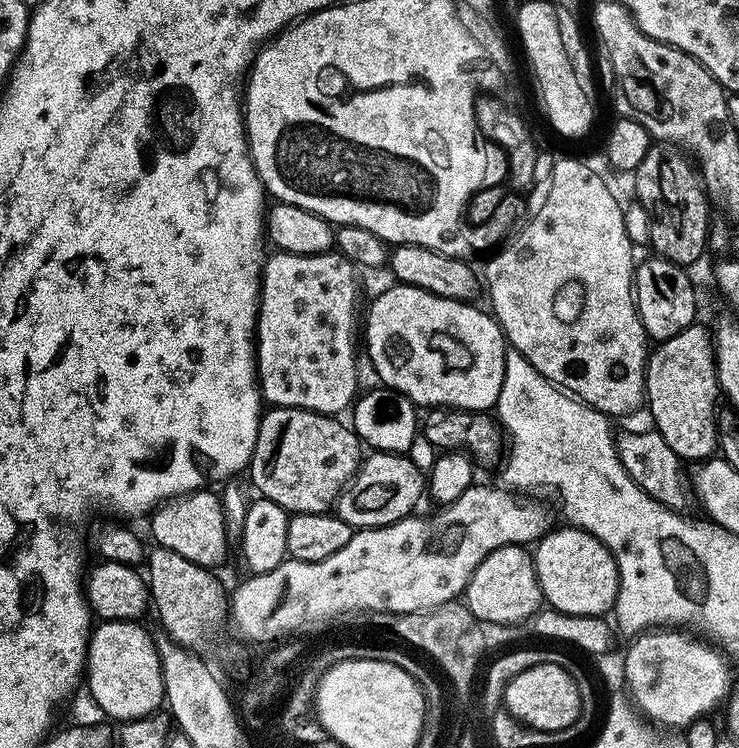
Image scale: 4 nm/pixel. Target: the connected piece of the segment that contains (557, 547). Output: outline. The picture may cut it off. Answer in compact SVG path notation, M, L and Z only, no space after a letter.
M571 526L561 527L561 532L549 531L543 540L539 541L534 552L536 573L540 579L540 588L544 599L553 609L572 616L603 617L613 611L616 595L620 592L620 571L616 559L610 554L608 547L589 532Z

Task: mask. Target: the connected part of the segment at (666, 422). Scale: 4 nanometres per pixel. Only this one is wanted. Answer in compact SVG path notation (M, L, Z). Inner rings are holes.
M701 326L663 341L651 353L646 365L646 408L652 411L655 431L666 438L670 450L685 462L703 462L718 452L716 399L722 393L717 376L717 351L714 336Z

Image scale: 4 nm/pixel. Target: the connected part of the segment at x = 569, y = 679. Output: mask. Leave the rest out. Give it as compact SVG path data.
M544 664L513 678L505 692L503 707L514 719L534 731L567 732L575 729L583 702L571 672L562 666Z

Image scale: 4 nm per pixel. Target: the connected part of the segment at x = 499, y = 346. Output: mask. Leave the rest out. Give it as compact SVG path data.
M395 286L389 292L384 292L372 304L368 316L366 312L366 324L368 320L368 356L372 359L372 364L376 367L376 372L380 375L380 380L385 389L397 392L411 400L420 410L459 410L461 412L483 412L491 413L496 407L496 403L500 401L502 394L502 386L506 378L506 362L510 345L501 330L500 325L487 311L483 312L477 305L472 302L462 300L447 300L441 296L430 294L426 290L418 290L417 288L409 288L407 286Z

